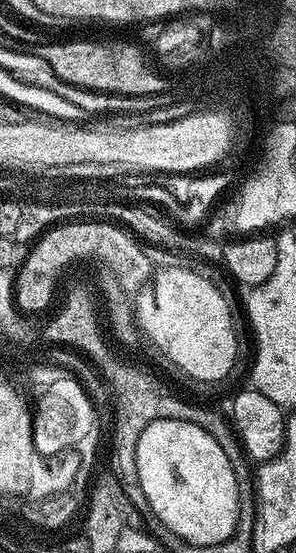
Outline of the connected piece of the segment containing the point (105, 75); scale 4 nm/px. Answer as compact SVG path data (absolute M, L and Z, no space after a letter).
M88 40L52 42L35 47L34 52L47 69L55 72L66 83L100 93L126 95L154 95L165 93L169 87L166 79L158 76L148 66L143 54L130 44L100 44Z

